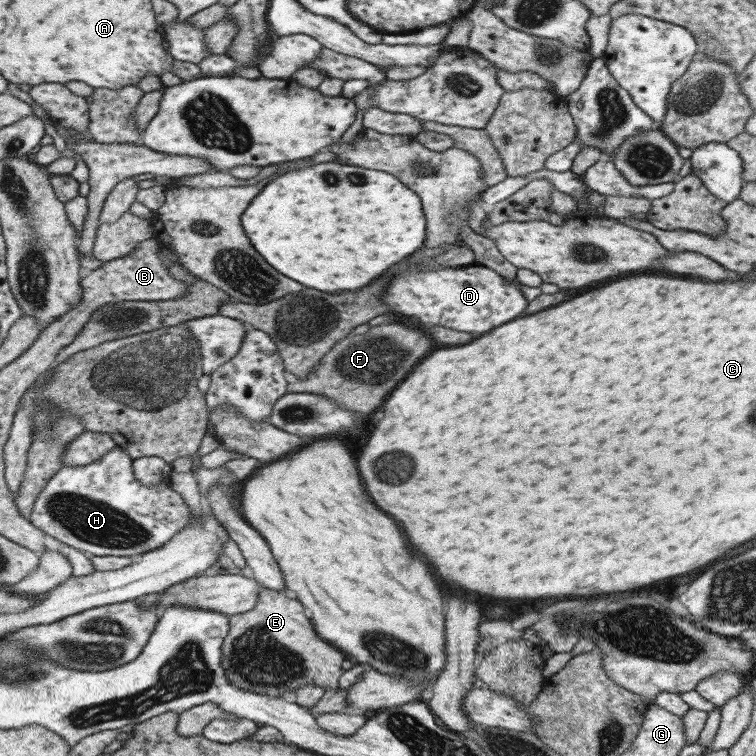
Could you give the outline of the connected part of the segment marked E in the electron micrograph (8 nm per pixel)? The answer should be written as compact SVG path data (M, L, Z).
M261 588L257 594L257 604L251 610L228 615L228 631L220 649L219 665L225 669L225 677L235 687L269 697L279 697L283 692L295 692L299 686L307 683L313 683L323 690L327 687L337 688L339 676L343 674L341 665L345 654L316 635L301 603L291 600L283 591Z

